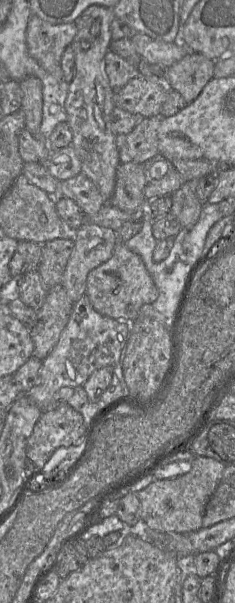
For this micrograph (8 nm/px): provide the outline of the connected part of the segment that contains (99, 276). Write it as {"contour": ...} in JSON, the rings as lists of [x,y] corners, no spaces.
{"contour":[[[119,242],[111,258],[89,272],[85,295],[99,314],[132,323],[142,307],[152,304],[159,294],[141,257]]]}

